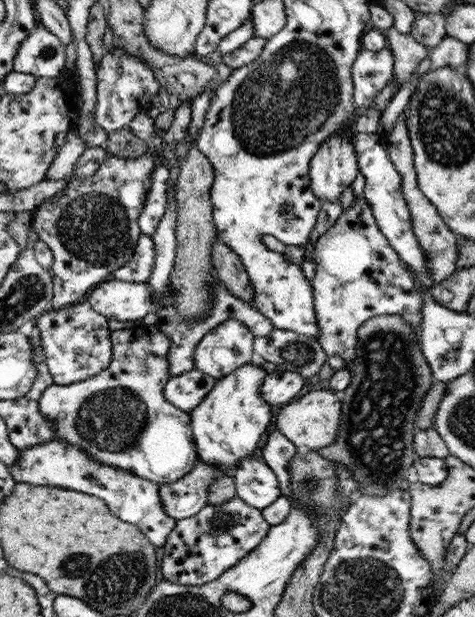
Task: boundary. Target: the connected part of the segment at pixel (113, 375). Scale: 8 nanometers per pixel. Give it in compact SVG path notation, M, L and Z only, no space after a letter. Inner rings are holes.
M137 322L132 328L111 331L111 344L114 346L114 355L112 356L110 367L108 367L106 371L100 372L98 376L76 382L75 384L52 384L50 388L46 388L43 391L39 406L40 411L45 417L55 425L56 436L54 437L54 440L64 440L68 443L77 445L83 450L86 450L100 463L116 466L117 468L126 471L126 473L135 474L136 477L148 478L148 481L158 482L159 484L172 484L183 479L188 473L191 473L200 459L197 446L195 445L194 434L192 433L191 414L172 405L172 402L167 400L166 394L164 393L164 388L167 385L167 381L170 379L171 338L168 337L163 330L156 331L156 333L152 335L152 329L154 329L154 327L149 327L146 324Z

